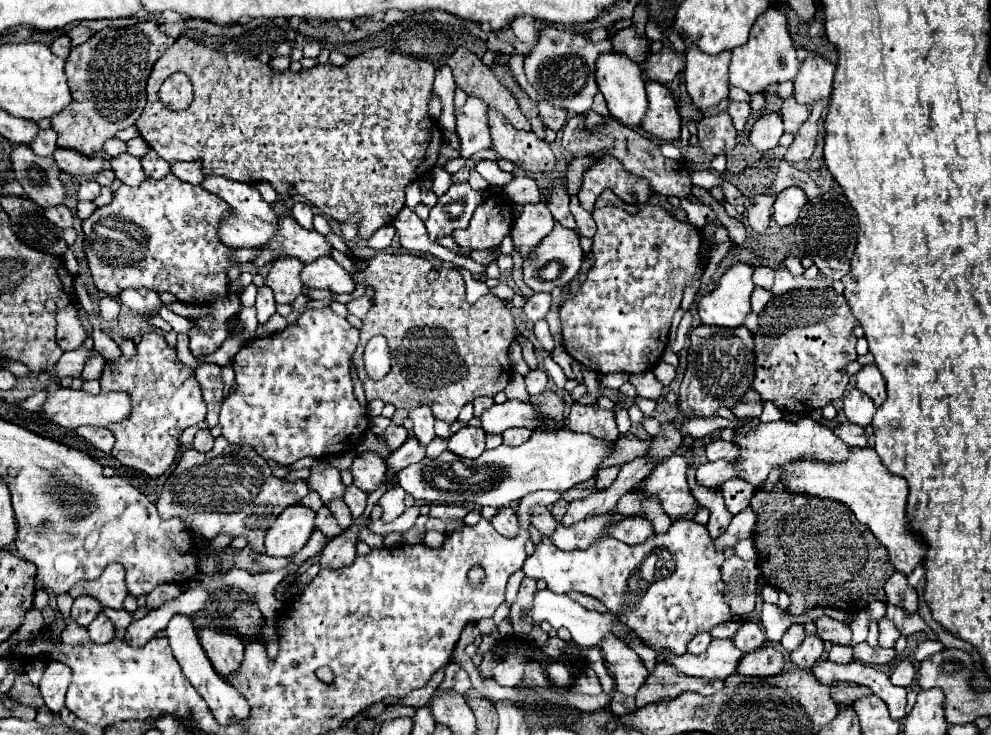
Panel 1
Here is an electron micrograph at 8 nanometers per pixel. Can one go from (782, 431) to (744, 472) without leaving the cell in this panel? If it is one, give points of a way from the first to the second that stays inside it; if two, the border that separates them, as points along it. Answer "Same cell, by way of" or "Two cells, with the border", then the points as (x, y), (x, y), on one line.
Same cell, by way of (777, 449), (765, 456), (745, 474)

